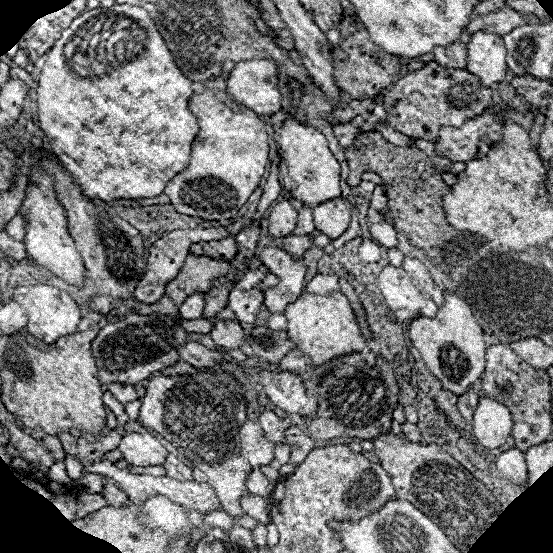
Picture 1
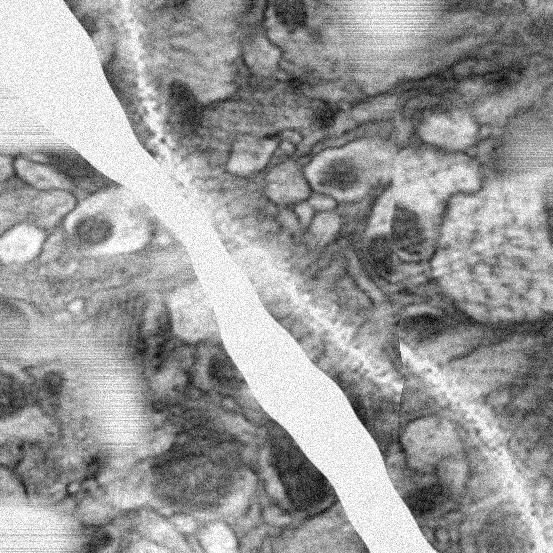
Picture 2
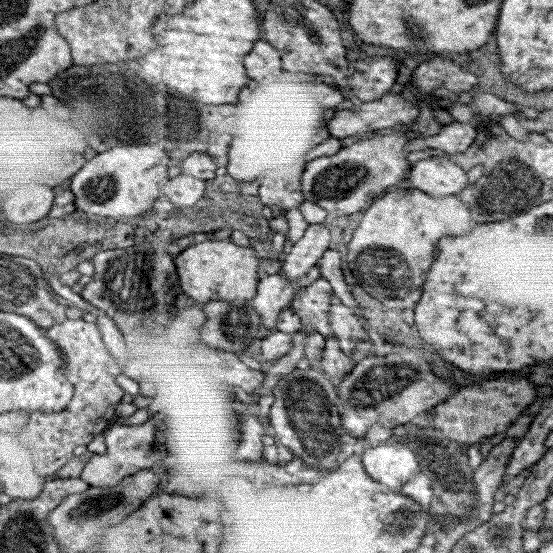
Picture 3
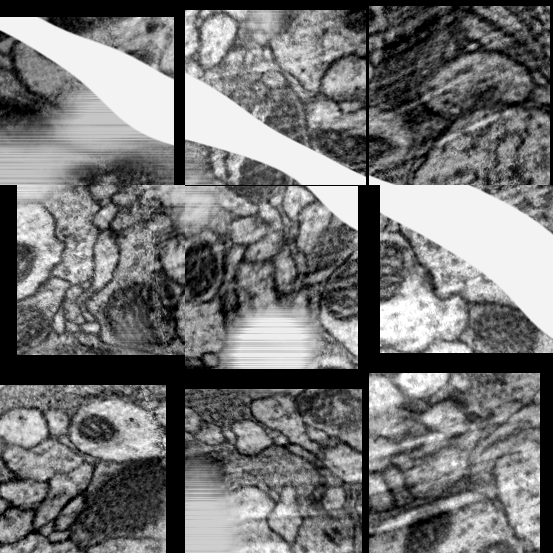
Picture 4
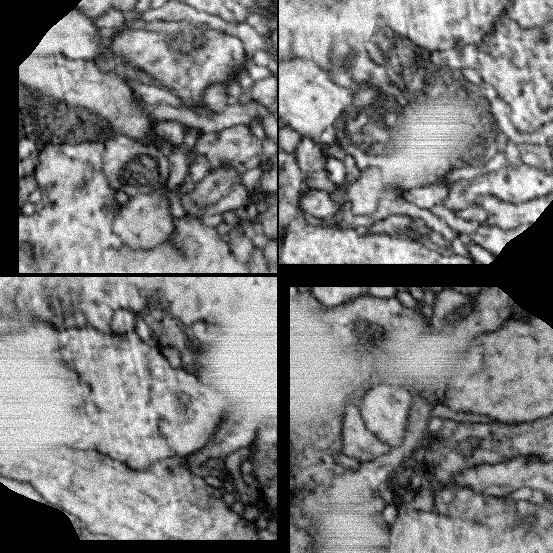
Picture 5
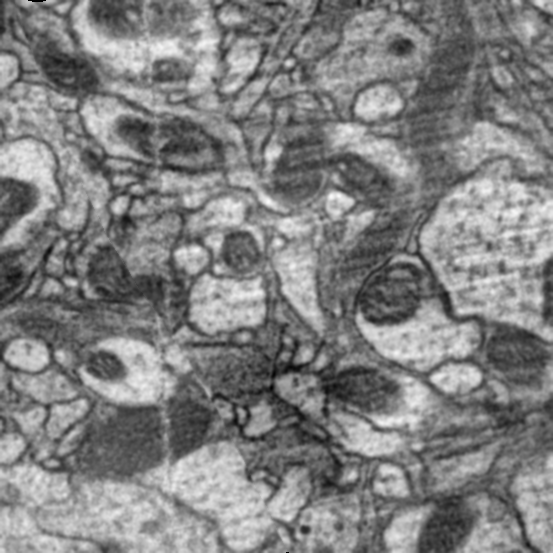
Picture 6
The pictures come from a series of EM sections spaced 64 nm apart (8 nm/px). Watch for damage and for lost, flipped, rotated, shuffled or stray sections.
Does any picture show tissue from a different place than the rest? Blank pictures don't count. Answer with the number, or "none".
5

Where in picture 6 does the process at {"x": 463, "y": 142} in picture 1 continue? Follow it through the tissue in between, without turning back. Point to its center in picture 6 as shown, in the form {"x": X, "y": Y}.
{"x": 295, "y": 488}

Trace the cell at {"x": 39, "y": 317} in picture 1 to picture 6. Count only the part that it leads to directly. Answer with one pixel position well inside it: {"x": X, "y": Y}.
{"x": 378, "y": 103}

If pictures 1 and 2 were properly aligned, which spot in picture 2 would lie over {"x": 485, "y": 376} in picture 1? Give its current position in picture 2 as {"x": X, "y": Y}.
{"x": 57, "y": 221}

